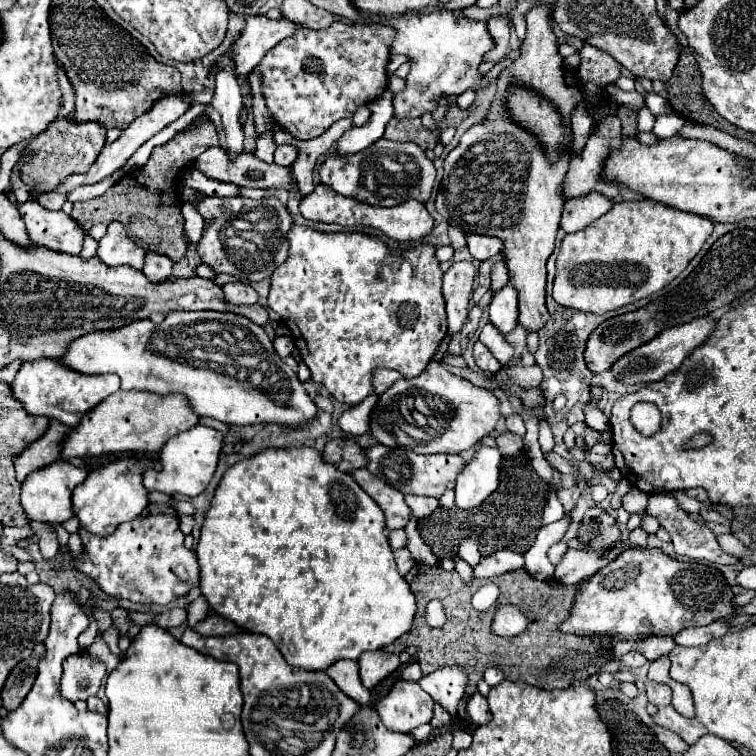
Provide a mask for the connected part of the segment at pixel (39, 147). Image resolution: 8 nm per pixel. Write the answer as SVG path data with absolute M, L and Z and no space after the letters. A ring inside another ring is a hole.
M67 117L55 121L47 131L43 131L33 147L29 145L25 151L33 153L31 161L25 165L25 173L29 177L43 177L47 179L47 187L57 187L67 175L71 173L83 173L89 169L89 165L97 159L105 145L105 129L95 123L69 123Z

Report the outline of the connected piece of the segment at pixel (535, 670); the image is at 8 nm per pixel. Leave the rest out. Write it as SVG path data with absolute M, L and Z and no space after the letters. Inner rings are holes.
M415 565L407 575L405 575L405 581L409 583L415 599L417 599L417 617L415 617L415 625L411 627L409 633L405 633L403 637L399 637L397 641L393 641L391 645L383 647L385 651L389 653L401 653L405 647L413 645L417 647L417 655L415 655L415 661L421 665L421 671L427 675L431 671L437 671L441 667L463 667L465 669L465 675L467 675L467 691L465 691L465 697L463 697L463 703L469 701L469 697L477 691L477 681L483 679L483 673L485 669L489 667L499 667L505 677L509 681L515 681L515 683L527 683L527 685L533 685L533 687L545 687L545 689L563 689L563 687L569 687L573 685L575 681L583 681L583 677L589 677L589 675L595 675L599 673L599 669L603 665L607 665L609 661L613 661L613 653L611 653L611 647L613 647L613 639L589 639L589 637L577 637L577 635L567 635L567 633L561 633L559 631L559 623L563 623L569 615L571 615L571 607L575 603L575 593L579 593L579 587L585 583L577 583L577 585L563 585L561 581L557 579L545 579L545 581L539 581L535 577L531 577L527 573L527 569L515 569L515 571L509 571L509 573L503 573L499 577L493 577L491 581L495 581L495 585L501 589L501 595L497 599L497 605L501 603L515 603L523 609L523 613L527 615L529 619L529 629L527 633L521 633L519 637L497 637L491 633L491 621L493 621L493 611L495 607L491 607L489 611L475 611L473 605L471 605L471 597L477 593L477 589L483 585L481 579L473 579L471 583L465 583L459 573L455 571L445 571L443 567L439 565L433 565L433 567L427 567L427 565ZM431 599L437 599L443 603L443 609L445 609L445 615L447 615L447 621L443 627L435 629L435 627L429 627L425 621L423 621L423 611L425 611L425 605L431 601Z

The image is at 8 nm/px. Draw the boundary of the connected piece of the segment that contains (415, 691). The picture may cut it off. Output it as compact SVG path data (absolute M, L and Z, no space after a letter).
M399 679L391 691L375 705L383 725L391 731L409 733L411 729L429 723L433 717L431 697L415 683Z

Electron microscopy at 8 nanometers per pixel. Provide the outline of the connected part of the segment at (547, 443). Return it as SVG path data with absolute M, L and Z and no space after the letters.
M539 409L539 413L541 413L541 425L539 425L539 445L541 445L543 453L547 453L547 451L551 451L551 449L553 449L553 433L549 431L549 425L547 425L545 415L543 415L543 411L541 411L541 409Z

